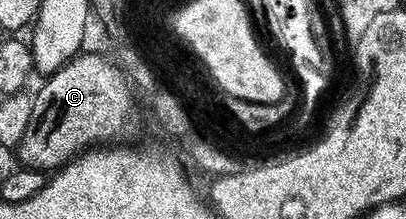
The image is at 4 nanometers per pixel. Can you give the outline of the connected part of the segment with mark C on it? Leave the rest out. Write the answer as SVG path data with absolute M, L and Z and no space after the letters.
M79 52L42 82L44 84L39 88L38 94L33 95L32 120L28 120L28 128L24 128L24 136L16 147L19 158L17 161L21 165L33 170L53 172L91 148L114 144L125 139L122 137L134 126L136 98L126 75L111 59L110 63L108 58L105 53Z

